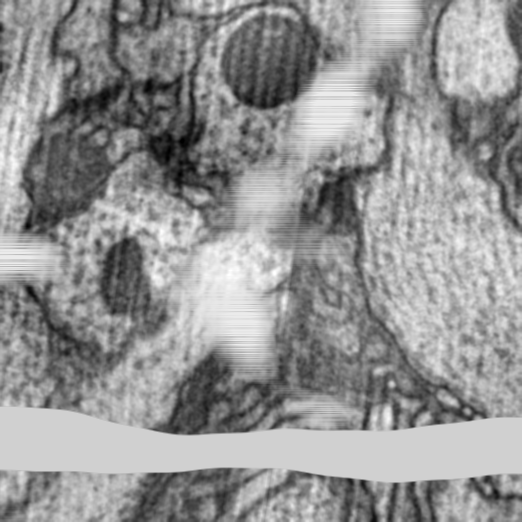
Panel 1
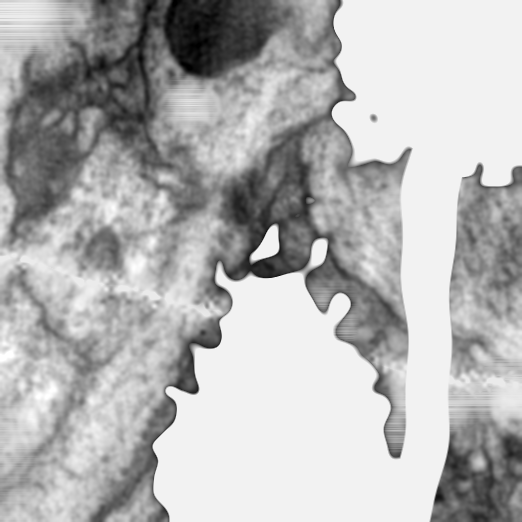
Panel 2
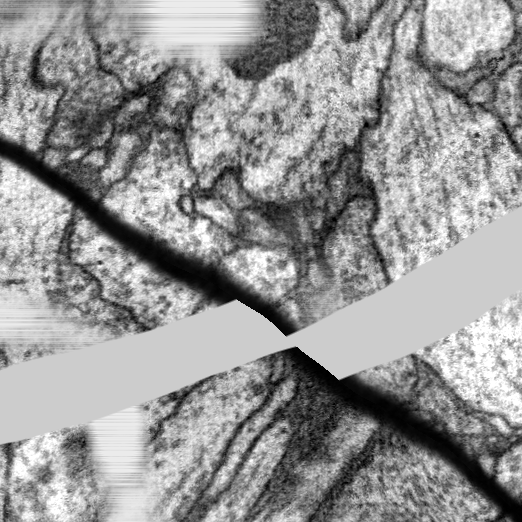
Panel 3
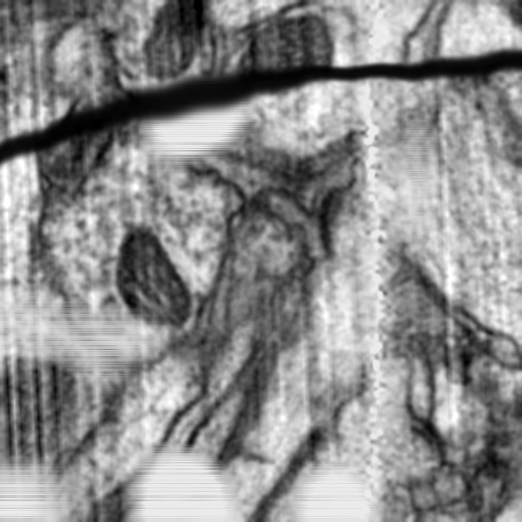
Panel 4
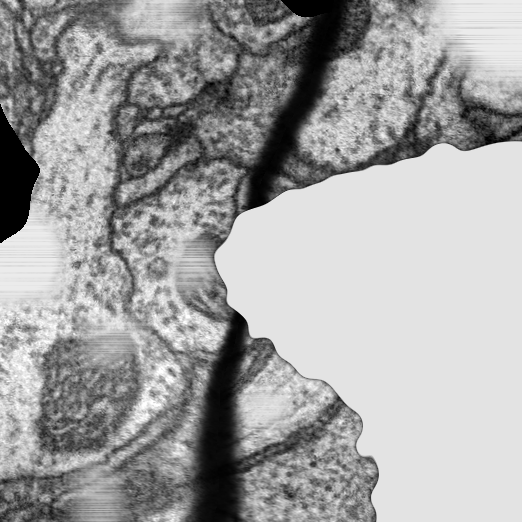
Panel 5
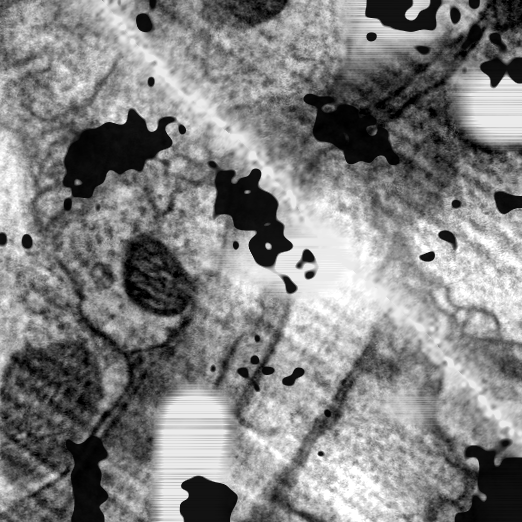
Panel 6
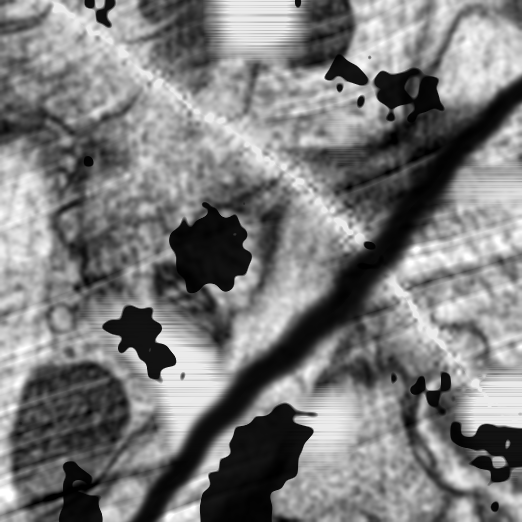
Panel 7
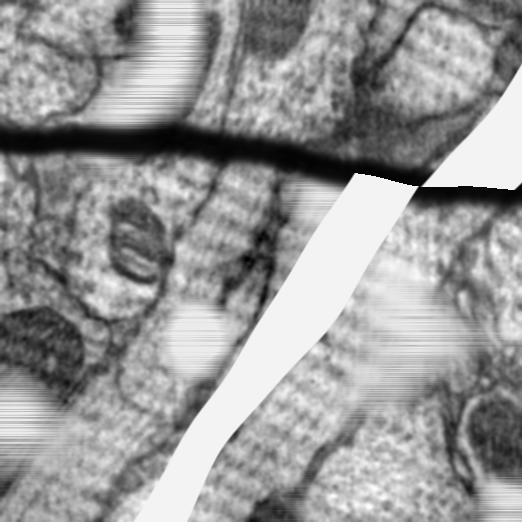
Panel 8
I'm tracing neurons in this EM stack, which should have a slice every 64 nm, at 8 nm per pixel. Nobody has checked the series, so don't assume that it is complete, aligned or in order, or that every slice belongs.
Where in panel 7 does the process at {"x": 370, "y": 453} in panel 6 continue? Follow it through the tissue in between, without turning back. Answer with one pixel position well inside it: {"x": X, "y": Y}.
{"x": 363, "y": 461}

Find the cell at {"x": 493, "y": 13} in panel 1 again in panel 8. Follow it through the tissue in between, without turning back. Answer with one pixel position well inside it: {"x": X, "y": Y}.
{"x": 445, "y": 61}

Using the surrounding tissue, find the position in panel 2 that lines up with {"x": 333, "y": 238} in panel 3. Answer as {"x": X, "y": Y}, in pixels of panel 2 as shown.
{"x": 273, "y": 210}

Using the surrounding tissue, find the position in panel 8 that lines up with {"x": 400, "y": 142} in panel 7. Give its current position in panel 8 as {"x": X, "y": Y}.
{"x": 352, "y": 137}

